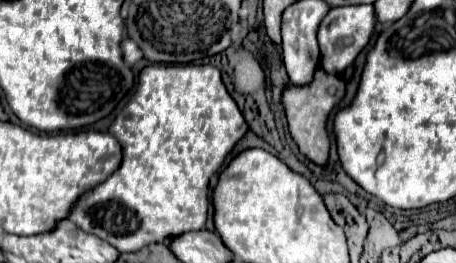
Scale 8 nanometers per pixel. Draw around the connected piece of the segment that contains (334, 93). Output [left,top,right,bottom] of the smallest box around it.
[283,68,345,166]

